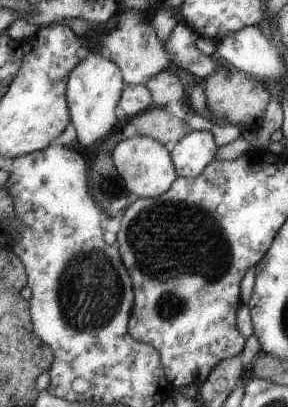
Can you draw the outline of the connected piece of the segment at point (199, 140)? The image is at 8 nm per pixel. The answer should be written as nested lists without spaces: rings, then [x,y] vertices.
[[[191,130],[172,148],[172,159],[178,168],[178,176],[185,178],[198,178],[212,161],[216,161],[218,145],[214,143],[214,137],[206,130]]]

